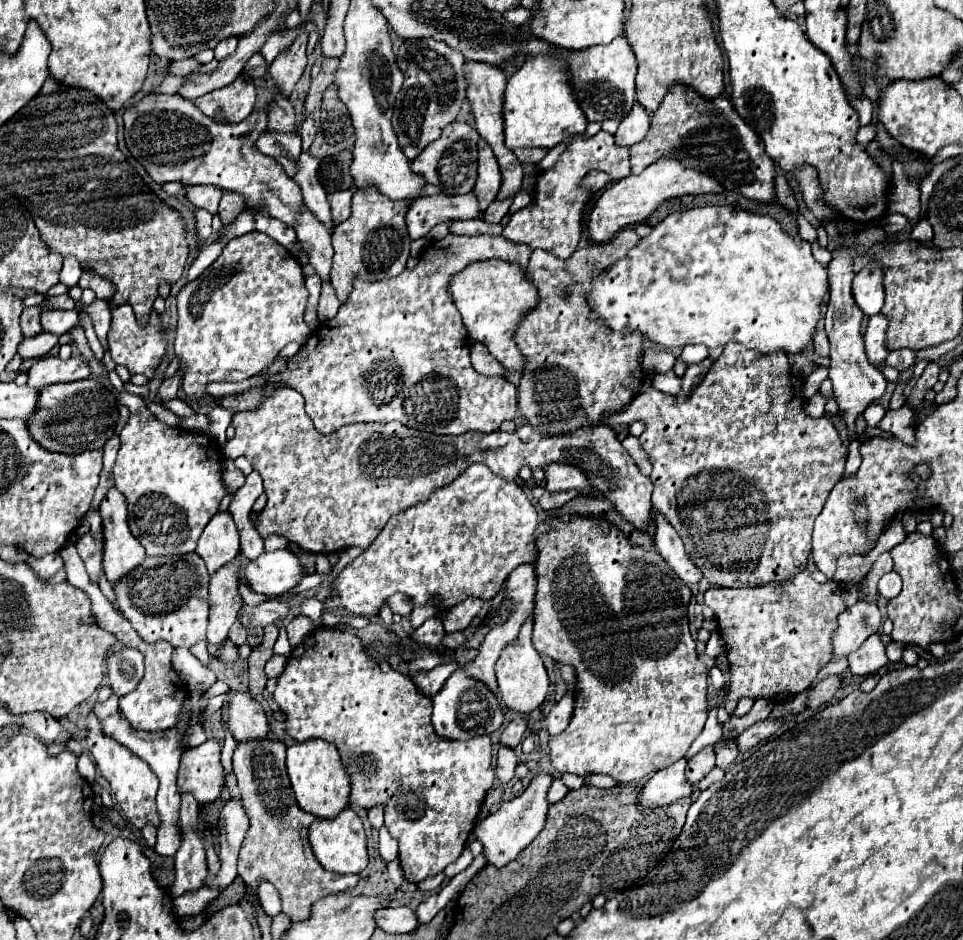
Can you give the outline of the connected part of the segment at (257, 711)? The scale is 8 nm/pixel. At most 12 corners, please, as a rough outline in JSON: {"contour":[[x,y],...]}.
{"contour":[[228,693],[228,727],[238,743],[268,735],[260,701]]}

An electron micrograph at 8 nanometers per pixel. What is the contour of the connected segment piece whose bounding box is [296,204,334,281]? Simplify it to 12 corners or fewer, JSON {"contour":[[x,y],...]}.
{"contour":[[305,204],[296,227],[310,265],[326,281],[332,267],[330,229]]}

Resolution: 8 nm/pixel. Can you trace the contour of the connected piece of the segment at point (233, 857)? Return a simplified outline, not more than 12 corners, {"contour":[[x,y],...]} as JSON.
{"contour":[[230,799],[218,821],[220,875],[206,885],[228,887],[248,831],[242,801]]}

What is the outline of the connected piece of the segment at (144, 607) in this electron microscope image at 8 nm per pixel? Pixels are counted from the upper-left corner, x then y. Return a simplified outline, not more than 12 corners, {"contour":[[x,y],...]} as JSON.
{"contour":[[196,553],[144,557],[114,585],[146,643],[206,637],[208,577]]}

